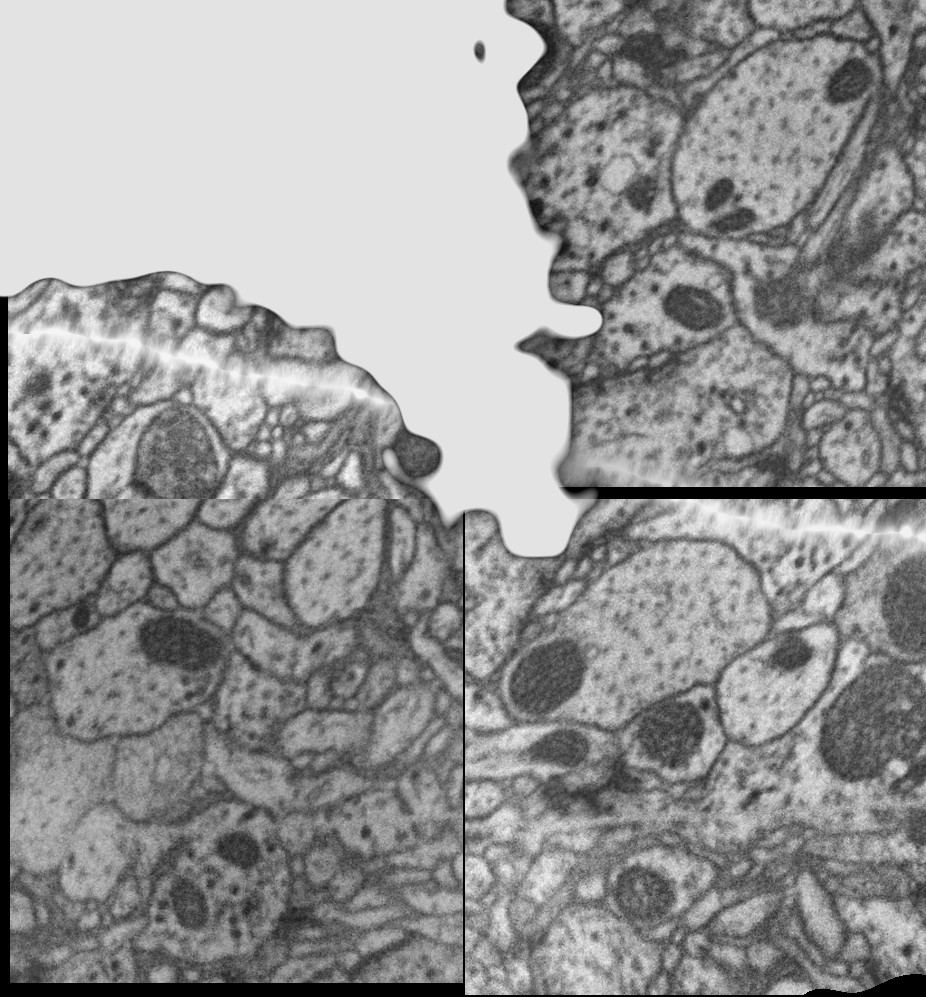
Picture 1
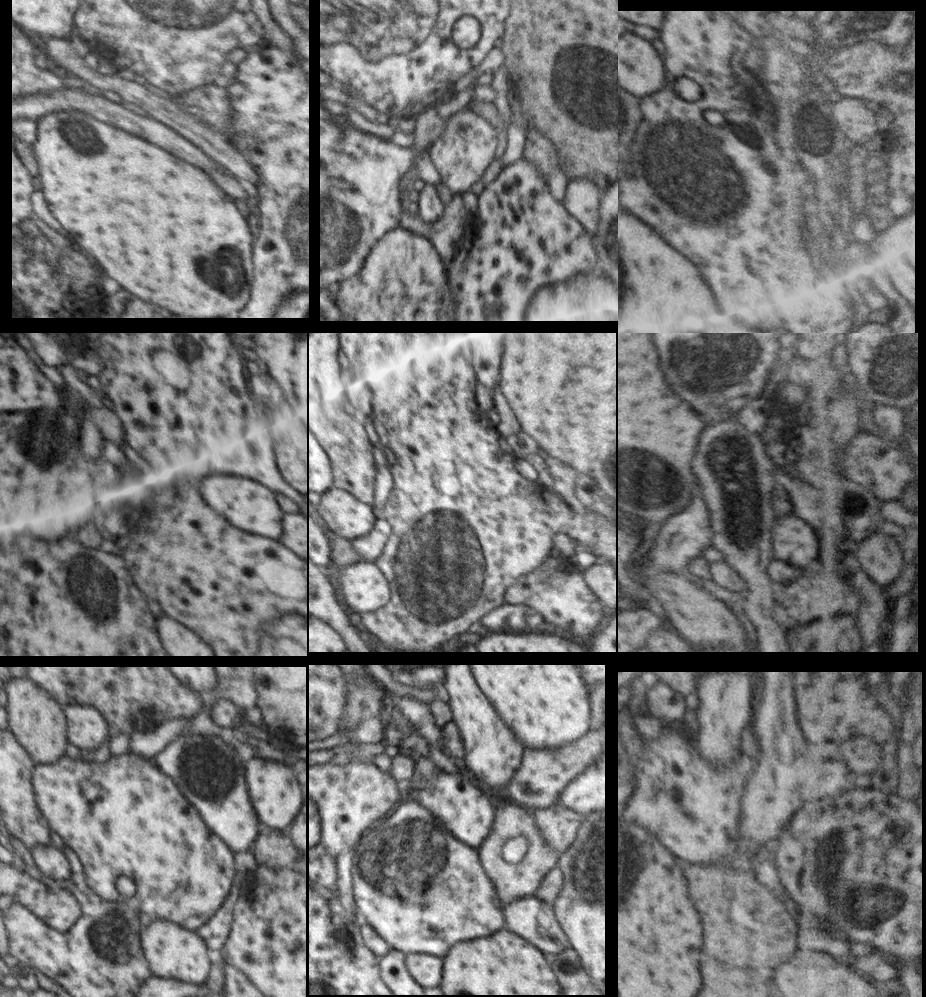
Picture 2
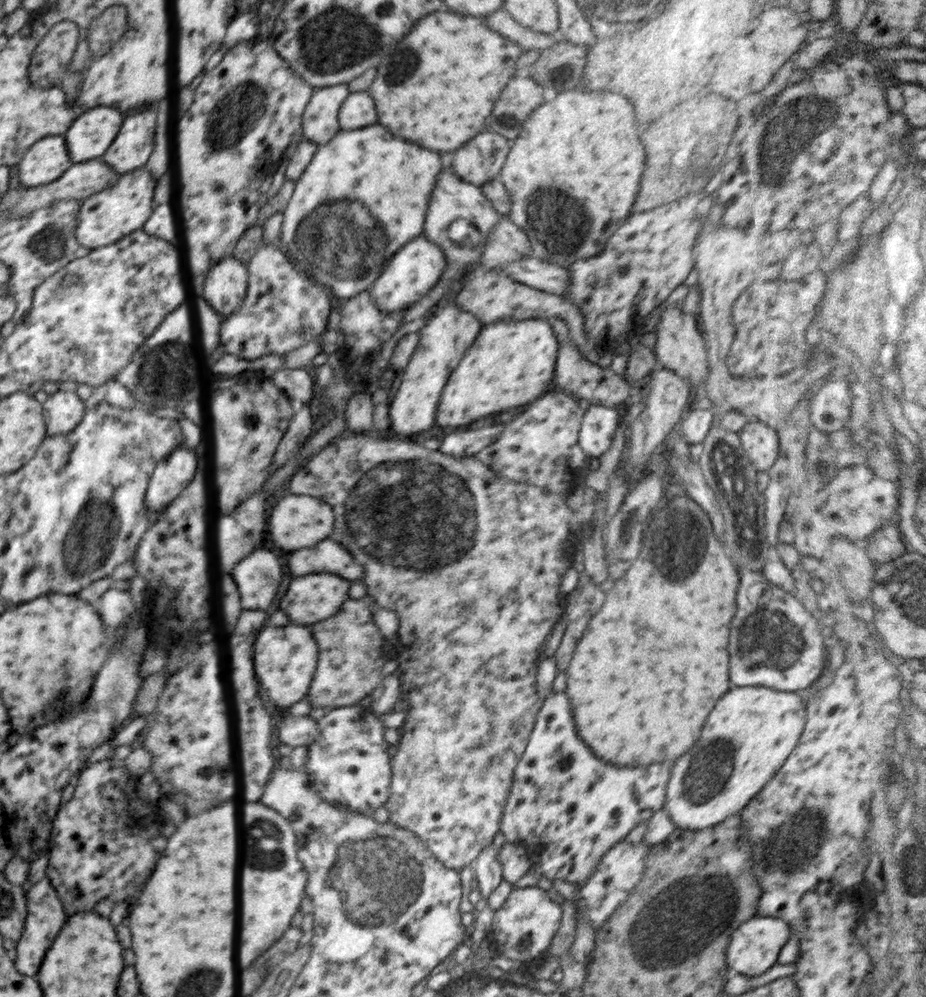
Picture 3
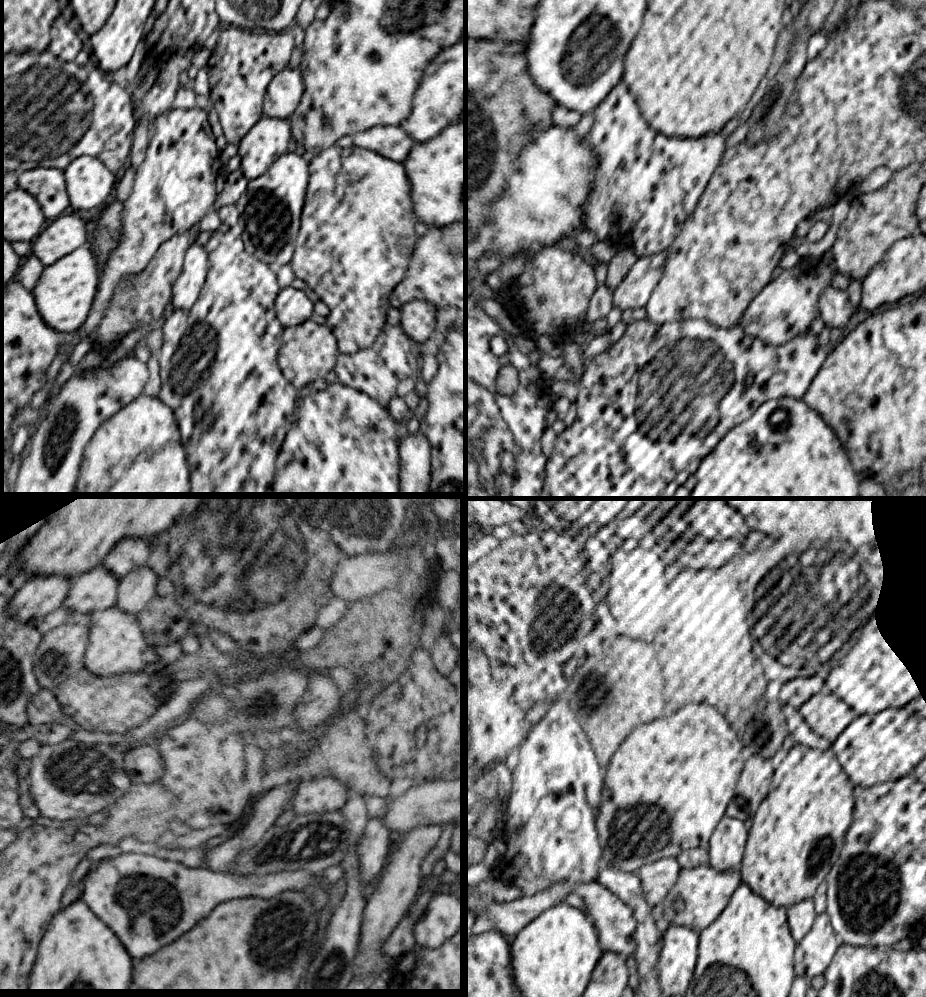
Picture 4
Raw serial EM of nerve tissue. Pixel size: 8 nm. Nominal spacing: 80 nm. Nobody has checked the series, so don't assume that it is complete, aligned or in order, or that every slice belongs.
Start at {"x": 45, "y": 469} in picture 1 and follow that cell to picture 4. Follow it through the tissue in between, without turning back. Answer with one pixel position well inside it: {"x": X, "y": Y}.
{"x": 812, "y": 955}

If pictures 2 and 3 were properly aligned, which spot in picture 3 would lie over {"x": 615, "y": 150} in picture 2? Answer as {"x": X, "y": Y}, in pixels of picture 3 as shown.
{"x": 696, "y": 858}

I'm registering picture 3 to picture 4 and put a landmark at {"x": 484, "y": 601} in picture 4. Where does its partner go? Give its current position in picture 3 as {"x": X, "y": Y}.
{"x": 843, "y": 183}

